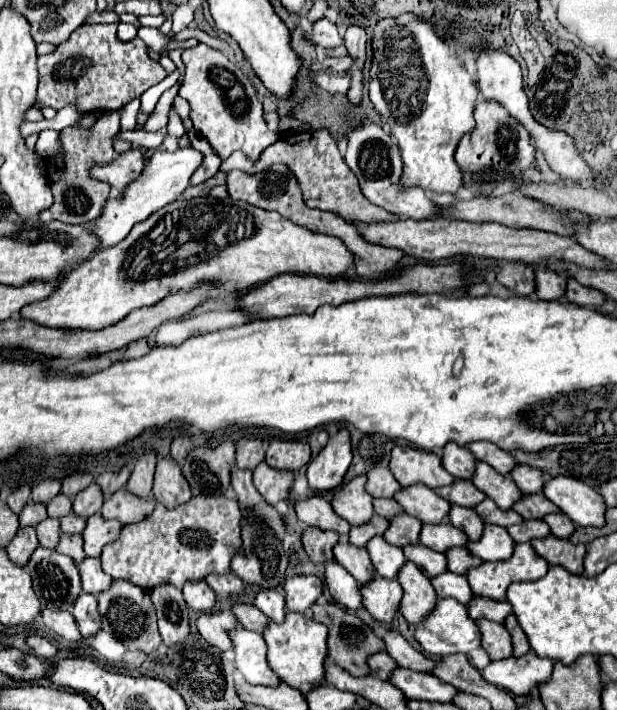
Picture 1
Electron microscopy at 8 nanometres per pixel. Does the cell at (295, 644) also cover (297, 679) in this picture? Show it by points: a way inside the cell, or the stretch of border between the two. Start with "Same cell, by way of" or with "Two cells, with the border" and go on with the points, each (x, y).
Same cell, by way of (296, 660)

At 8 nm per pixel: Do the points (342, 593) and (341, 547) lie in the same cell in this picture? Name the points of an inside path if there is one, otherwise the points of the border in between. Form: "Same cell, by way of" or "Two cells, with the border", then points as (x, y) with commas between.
Two cells, with the border (335, 559), (360, 584)

